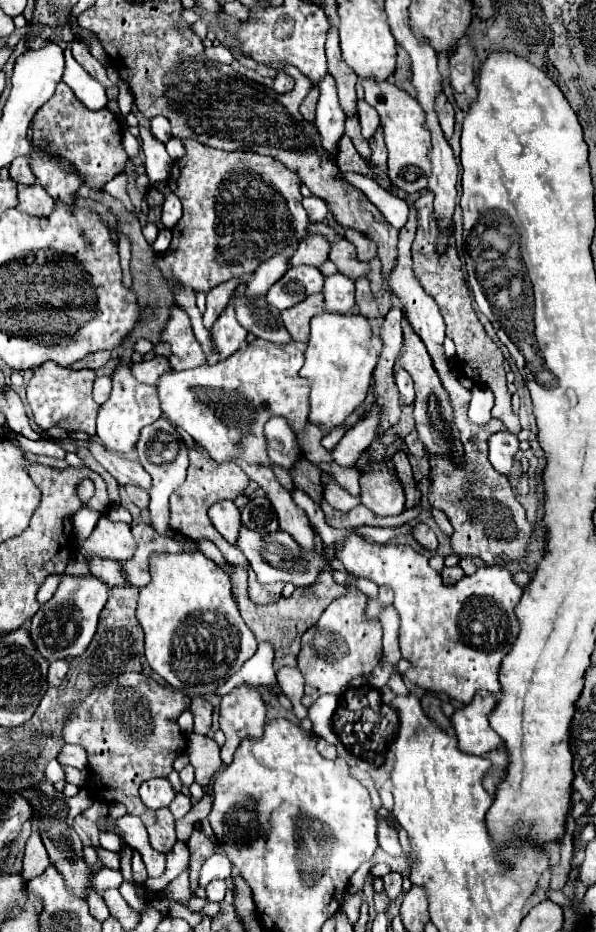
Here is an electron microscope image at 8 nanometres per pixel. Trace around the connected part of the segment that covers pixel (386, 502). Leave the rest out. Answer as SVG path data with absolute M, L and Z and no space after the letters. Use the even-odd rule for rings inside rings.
M376 463L366 469L360 477L360 503L366 505L374 515L400 515L404 507L402 485L394 477L394 471L388 463Z

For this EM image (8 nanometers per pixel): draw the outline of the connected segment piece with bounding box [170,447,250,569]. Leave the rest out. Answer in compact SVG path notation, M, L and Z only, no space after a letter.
M198 447L196 449L190 449L190 467L188 467L188 477L184 481L184 485L172 493L170 497L170 527L194 541L200 541L200 539L208 539L212 541L224 555L224 559L232 565L232 567L242 567L242 569L248 569L248 561L246 557L240 553L238 547L230 545L216 529L214 525L210 523L206 511L212 503L220 501L220 499L236 499L238 495L244 493L244 489L248 487L248 475L236 465L236 463L214 463L208 453Z

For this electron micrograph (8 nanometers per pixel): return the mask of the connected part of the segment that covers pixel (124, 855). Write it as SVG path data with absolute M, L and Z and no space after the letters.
M108 829L110 833L114 833L114 835L118 835L120 837L120 841L122 841L122 849L120 849L120 871L122 871L122 875L124 875L124 879L126 881L132 881L132 873L130 873L130 861L132 861L132 847L124 841L124 837L118 833L118 831L114 831L114 829Z

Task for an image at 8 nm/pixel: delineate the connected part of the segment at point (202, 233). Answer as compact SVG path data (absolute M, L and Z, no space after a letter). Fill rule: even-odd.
M182 139L182 145L186 153L180 161L172 165L168 185L172 193L180 197L184 215L172 229L174 237L168 251L154 255L156 267L162 273L170 291L174 283L180 283L182 287L190 287L196 295L208 293L212 287L228 281L230 277L252 275L262 261L270 259L274 253L280 253L288 243L296 243L312 233L324 233L326 237L334 235L334 231L324 225L308 223L306 211L302 207L300 179L294 171L286 169L286 165L282 165L278 159L264 157L252 151L228 153L206 147L194 139Z

